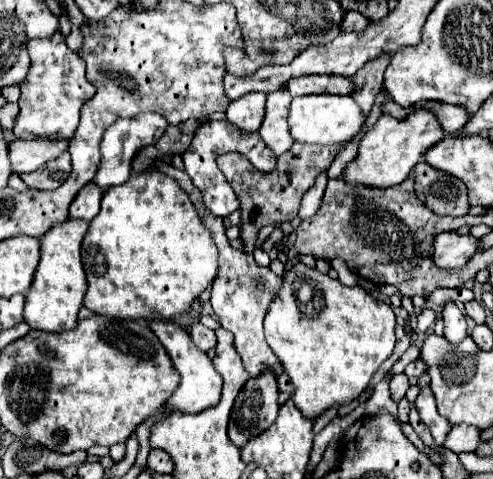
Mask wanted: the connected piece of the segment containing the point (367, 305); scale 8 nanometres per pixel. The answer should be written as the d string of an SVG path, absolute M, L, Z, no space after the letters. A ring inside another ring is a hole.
M302 262L294 264L290 270L284 272L282 288L270 302L270 308L264 318L266 342L278 356L284 372L294 384L296 392L292 400L306 418L318 418L330 406L350 404L362 394L372 374L392 354L396 346L394 326L396 320L390 304L378 300L360 286L344 286L340 280L334 280L328 274L322 274Z

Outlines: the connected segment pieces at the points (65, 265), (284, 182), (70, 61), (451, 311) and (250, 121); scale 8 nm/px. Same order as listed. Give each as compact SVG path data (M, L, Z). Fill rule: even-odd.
M68 218L66 222L56 224L52 230L48 230L40 238L42 256L24 304L24 322L32 330L62 332L78 324L78 310L86 294L86 274L80 260L80 244L86 230L88 230L88 224L84 220Z
M294 144L292 150L282 154L282 158L278 160L276 170L272 170L268 174L256 170L238 152L228 152L228 154L218 158L218 168L224 172L224 176L228 178L230 186L234 188L234 192L236 192L240 204L242 204L242 208L240 208L242 210L240 238L242 238L246 254L254 252L260 228L264 228L266 224L282 224L282 222L290 222L292 218L296 218L304 192L314 184L316 176L330 166L330 162L334 160L334 154L338 152L338 148L340 146Z
M62 11L58 19L62 34L56 32L52 38L30 40L28 44L32 64L24 82L20 84L22 88L22 96L18 100L20 114L14 126L14 136L22 140L74 138L74 132L80 122L80 108L96 92L96 88L86 80L86 62L76 52L72 52L64 42L64 37L71 32L69 17Z
M448 302L442 310L442 320L444 320L444 338L450 344L460 344L462 338L466 338L466 318L458 310L454 302Z
M250 92L234 100L226 110L228 122L246 132L258 132L264 114L266 114L266 94L262 92Z

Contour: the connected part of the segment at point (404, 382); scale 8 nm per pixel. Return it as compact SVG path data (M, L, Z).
M402 372L402 374L396 374L392 376L390 380L390 396L394 402L400 402L404 396L406 396L406 390L408 390L408 376Z

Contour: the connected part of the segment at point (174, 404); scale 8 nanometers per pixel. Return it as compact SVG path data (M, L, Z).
M146 320L146 324L150 326L150 330L158 336L158 340L162 342L162 346L166 348L168 356L172 358L172 364L174 368L178 370L180 374L180 386L174 390L174 394L170 396L166 408L170 410L178 410L178 412L188 412L188 414L194 414L194 412L200 412L200 410L206 410L214 404L218 404L218 398L220 398L220 390L222 390L222 378L220 374L214 370L214 364L212 360L206 356L206 352L202 352L200 348L196 348L192 344L192 338L190 334L176 326L172 320Z

